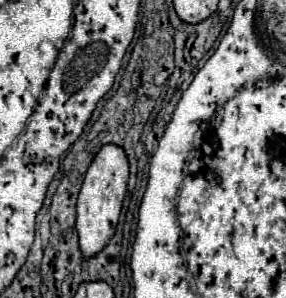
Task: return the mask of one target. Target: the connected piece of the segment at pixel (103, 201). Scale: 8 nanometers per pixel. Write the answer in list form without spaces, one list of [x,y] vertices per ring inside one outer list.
[[[106,144],[98,150],[98,154],[94,156],[86,176],[84,176],[84,184],[78,196],[78,216],[76,216],[76,230],[80,236],[80,248],[84,252],[86,258],[98,254],[108,240],[112,238],[116,224],[118,224],[118,216],[122,210],[122,200],[126,196],[126,186],[128,186],[128,158],[126,152],[122,148],[118,148],[116,144]]]

